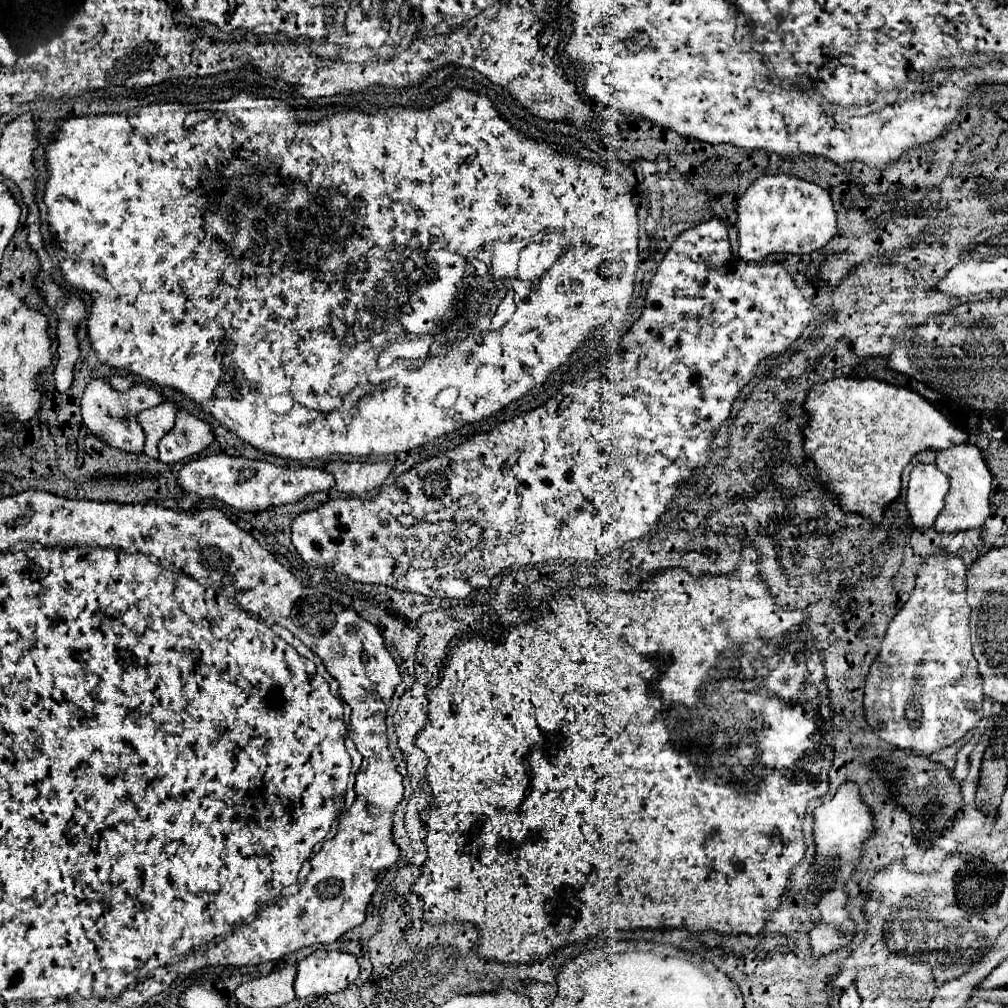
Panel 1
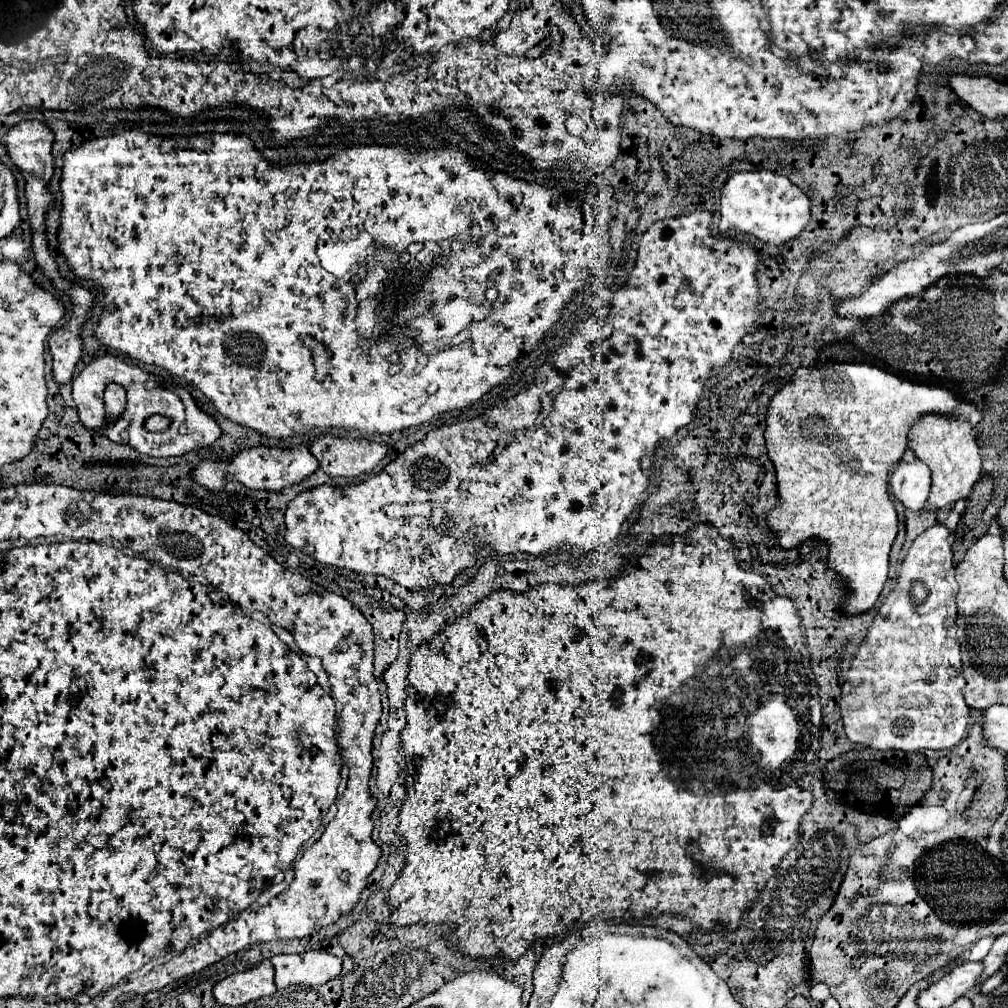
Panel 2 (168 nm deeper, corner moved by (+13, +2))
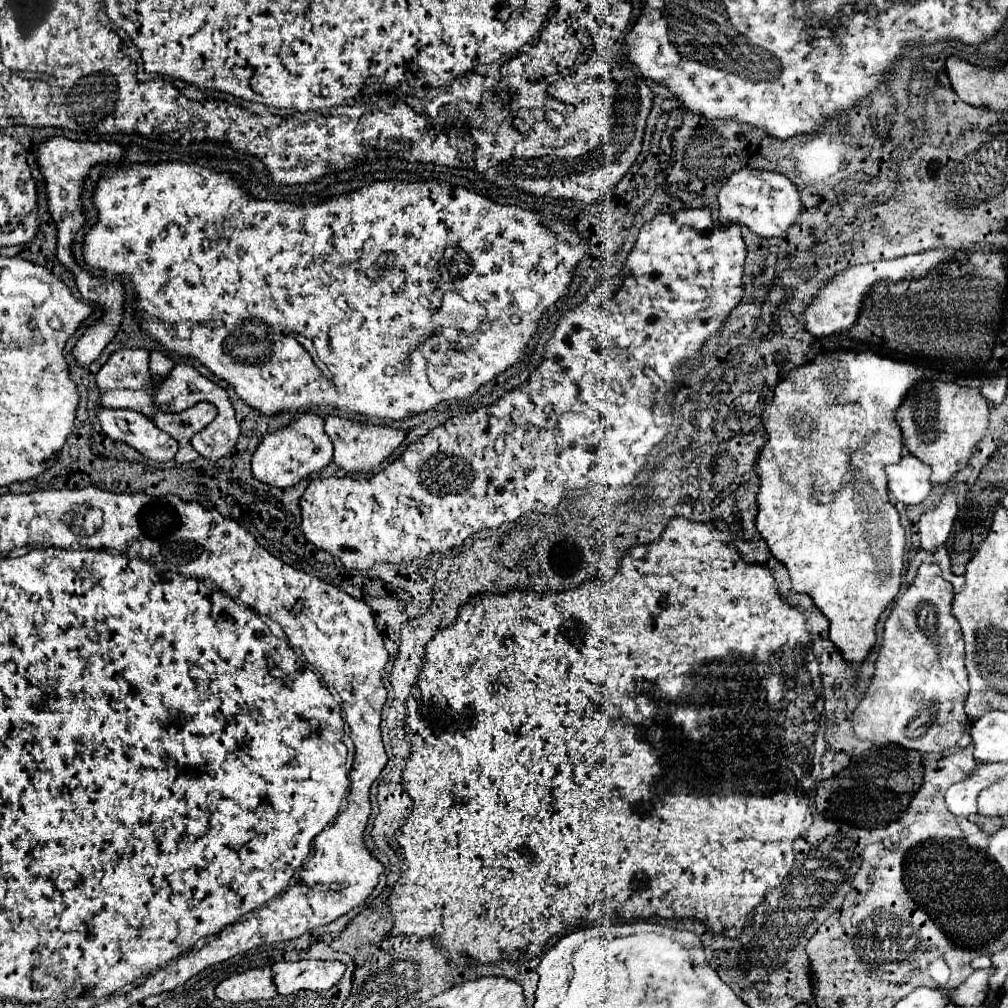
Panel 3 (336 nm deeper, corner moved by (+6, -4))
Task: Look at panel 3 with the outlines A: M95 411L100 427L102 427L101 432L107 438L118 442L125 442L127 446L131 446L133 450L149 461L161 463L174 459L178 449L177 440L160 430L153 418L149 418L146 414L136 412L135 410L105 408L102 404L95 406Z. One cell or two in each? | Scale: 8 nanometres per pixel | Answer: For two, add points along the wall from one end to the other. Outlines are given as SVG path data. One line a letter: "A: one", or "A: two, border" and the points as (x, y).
A: one

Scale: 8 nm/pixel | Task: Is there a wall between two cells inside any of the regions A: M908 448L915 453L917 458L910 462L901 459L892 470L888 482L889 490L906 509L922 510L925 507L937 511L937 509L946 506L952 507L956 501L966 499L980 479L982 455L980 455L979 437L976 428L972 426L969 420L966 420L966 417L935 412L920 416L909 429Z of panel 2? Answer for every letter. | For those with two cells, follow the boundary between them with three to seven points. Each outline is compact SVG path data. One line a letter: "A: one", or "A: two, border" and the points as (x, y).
A: two, border (916, 458), (920, 459), (930, 472), (931, 481), (924, 506)

